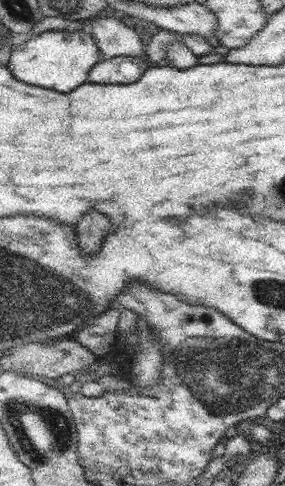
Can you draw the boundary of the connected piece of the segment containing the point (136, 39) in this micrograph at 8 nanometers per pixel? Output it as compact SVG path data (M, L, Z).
M97 17L90 21L90 30L97 38L104 59L119 56L144 57L147 53L143 37L126 19Z

